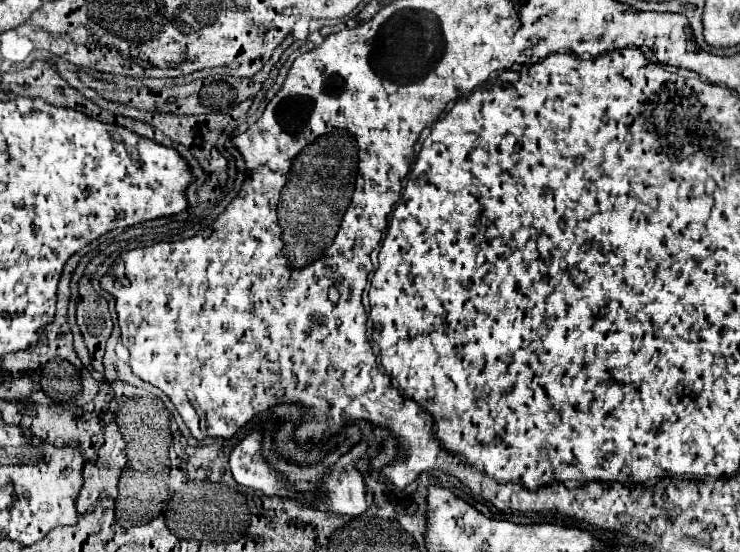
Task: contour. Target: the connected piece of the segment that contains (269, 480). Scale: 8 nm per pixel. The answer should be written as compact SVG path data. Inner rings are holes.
M253 431L245 437L231 453L229 465L235 481L253 491L261 491L265 495L287 495L291 497L289 485L281 475L269 469L269 465L261 459L261 433Z

